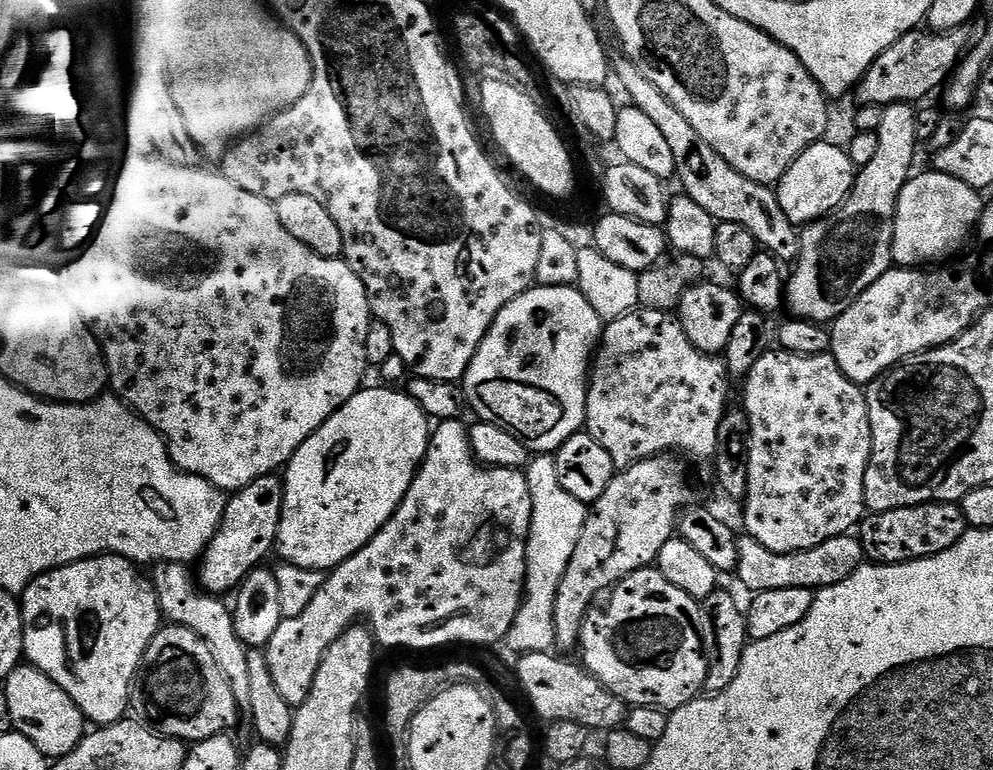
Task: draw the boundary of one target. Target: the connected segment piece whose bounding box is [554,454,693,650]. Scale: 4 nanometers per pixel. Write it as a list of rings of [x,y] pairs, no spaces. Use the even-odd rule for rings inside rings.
[[[672,454],[651,456],[617,471],[610,486],[606,486],[606,494],[591,505],[582,538],[558,588],[554,608],[557,649],[575,649],[588,610],[597,603],[596,596],[603,597],[630,574],[653,567],[659,561],[662,546],[677,535],[678,517],[693,500],[688,476],[676,460],[679,459]]]

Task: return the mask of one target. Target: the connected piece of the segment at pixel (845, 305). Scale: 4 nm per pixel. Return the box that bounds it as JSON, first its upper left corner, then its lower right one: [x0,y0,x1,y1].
[786,104,922,325]

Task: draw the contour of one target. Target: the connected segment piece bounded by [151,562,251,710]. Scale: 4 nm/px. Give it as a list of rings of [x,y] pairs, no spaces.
[[[161,563],[156,576],[151,577],[156,588],[156,597],[160,602],[160,611],[165,621],[180,624],[183,628],[194,630],[214,650],[218,658],[218,666],[222,666],[222,674],[230,682],[234,690],[234,698],[241,709],[251,709],[250,704],[250,669],[246,658],[249,649],[238,638],[236,633],[236,617],[233,609],[223,604],[219,595],[205,592],[200,586],[197,573],[186,564]]]

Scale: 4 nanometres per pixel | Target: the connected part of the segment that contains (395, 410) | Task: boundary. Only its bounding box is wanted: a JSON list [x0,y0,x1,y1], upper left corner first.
[278,386,430,573]

